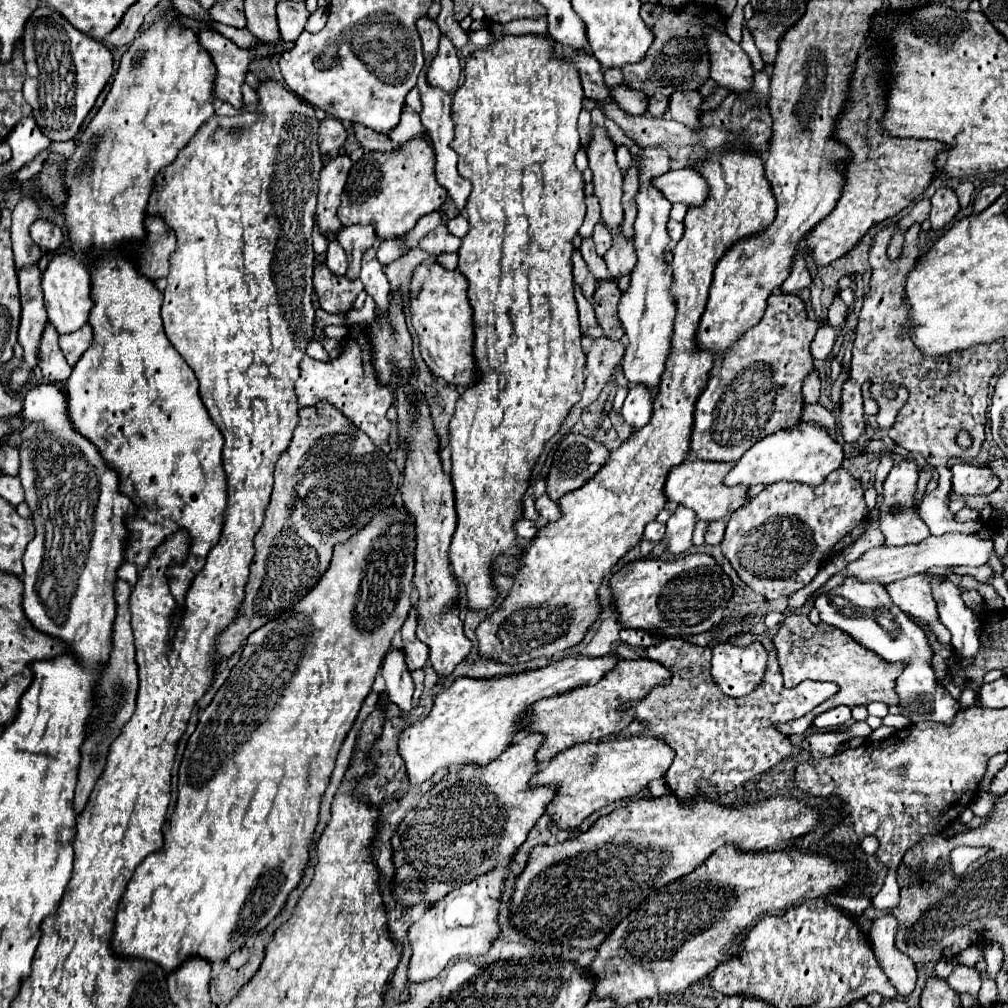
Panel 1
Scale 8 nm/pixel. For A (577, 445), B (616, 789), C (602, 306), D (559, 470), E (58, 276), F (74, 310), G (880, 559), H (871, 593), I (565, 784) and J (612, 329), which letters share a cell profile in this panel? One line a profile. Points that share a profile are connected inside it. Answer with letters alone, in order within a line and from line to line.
A D
B I
C J
E F
G
H

